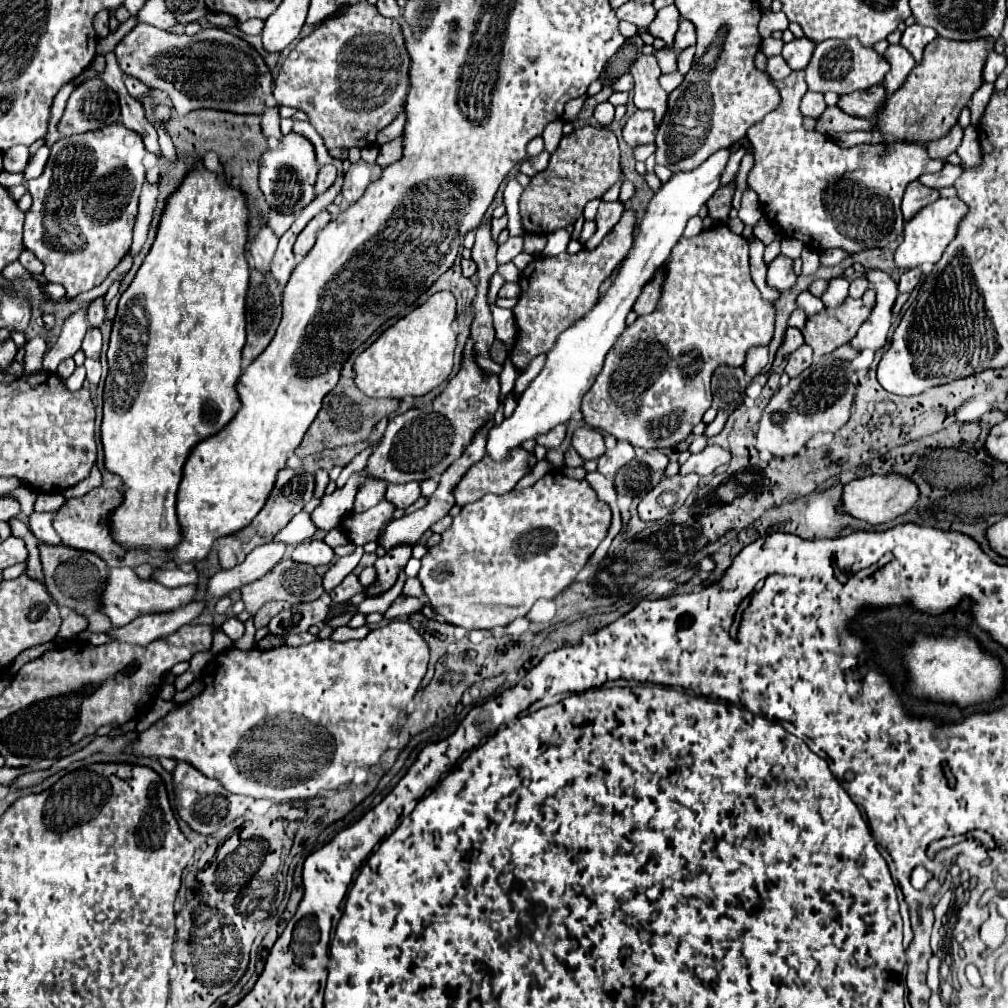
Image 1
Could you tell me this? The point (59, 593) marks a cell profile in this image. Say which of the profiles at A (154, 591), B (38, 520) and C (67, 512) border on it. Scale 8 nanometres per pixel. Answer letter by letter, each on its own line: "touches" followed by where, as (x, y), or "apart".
A: touches (104, 589)
B: touches (48, 543)
C: touches (89, 551)

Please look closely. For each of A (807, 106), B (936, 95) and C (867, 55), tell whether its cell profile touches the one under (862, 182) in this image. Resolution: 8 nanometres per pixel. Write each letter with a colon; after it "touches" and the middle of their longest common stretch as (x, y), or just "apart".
A: touches (800, 104)
B: touches (902, 141)
C: touches (805, 80)

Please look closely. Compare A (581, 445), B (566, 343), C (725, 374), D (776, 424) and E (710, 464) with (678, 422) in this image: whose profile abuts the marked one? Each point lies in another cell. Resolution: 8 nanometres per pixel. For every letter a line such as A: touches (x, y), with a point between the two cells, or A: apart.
A: touches (595, 428)
B: touches (600, 369)
C: touches (716, 372)
D: apart
E: apart

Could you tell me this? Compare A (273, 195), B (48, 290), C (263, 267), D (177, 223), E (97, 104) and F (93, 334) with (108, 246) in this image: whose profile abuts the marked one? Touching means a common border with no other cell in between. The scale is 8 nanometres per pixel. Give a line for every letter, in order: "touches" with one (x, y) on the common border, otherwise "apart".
A: apart
B: touches (60, 284)
C: apart
D: apart
E: touches (90, 130)
F: apart

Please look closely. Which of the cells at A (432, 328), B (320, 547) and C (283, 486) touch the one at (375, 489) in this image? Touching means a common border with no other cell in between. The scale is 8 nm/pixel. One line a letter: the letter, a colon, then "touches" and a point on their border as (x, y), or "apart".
A: apart
B: apart
C: apart

